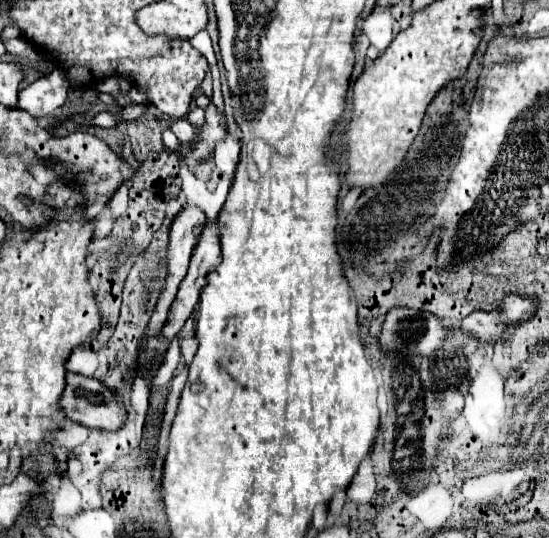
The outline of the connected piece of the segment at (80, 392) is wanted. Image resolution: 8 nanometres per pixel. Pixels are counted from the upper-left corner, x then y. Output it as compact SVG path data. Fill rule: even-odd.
M73 372L65 376L65 392L61 394L59 408L69 420L89 428L117 430L125 420L125 408L111 390L95 378Z

